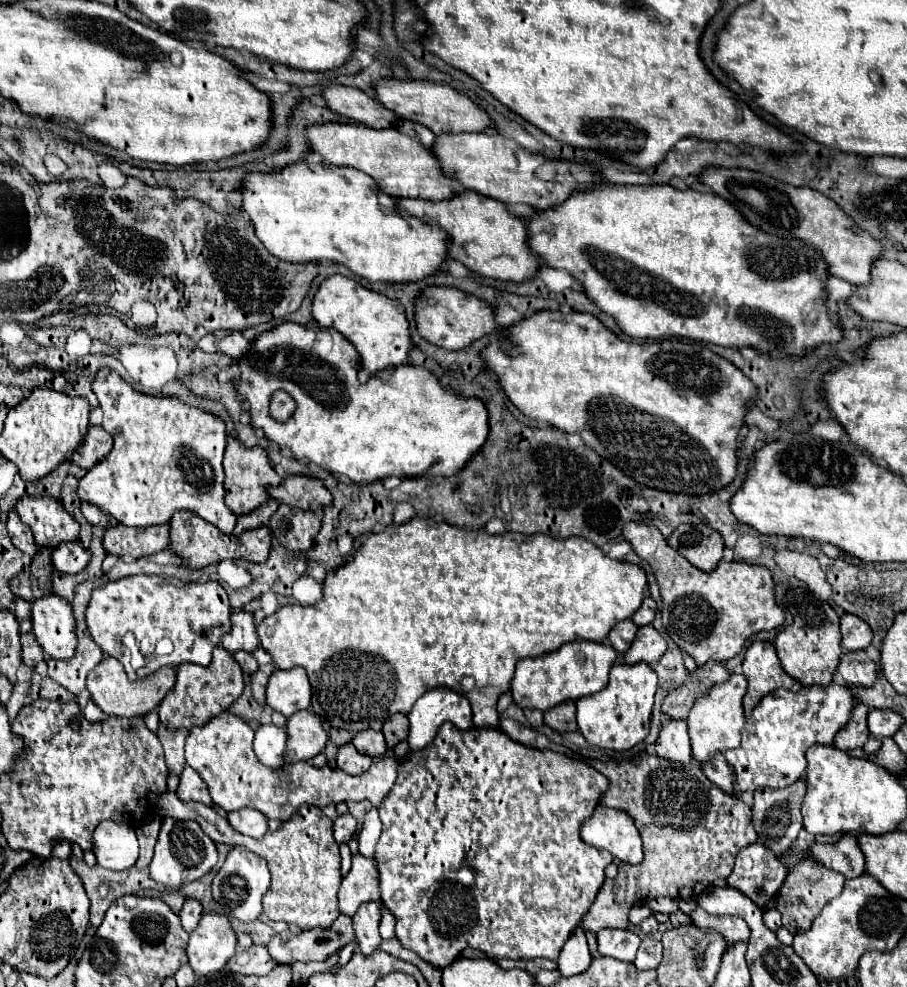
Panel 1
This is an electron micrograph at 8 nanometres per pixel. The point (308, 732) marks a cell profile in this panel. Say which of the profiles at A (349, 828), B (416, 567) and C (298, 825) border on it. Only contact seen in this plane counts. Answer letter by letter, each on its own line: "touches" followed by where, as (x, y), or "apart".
A: apart
B: touches (319, 716)
C: apart

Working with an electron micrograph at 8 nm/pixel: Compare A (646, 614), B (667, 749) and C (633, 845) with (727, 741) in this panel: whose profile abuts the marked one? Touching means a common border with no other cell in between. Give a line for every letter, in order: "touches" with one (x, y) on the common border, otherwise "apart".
A: apart
B: touches (689, 740)
C: apart

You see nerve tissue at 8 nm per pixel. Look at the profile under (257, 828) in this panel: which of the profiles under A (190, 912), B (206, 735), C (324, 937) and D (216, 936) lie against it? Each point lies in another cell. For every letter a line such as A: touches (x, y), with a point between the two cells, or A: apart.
A: apart
B: touches (253, 809)
C: apart
D: apart

